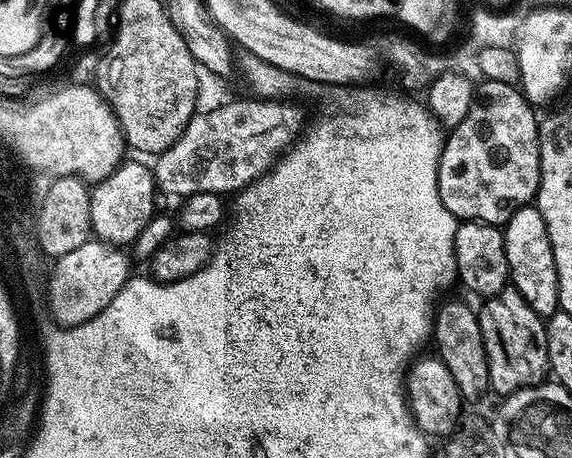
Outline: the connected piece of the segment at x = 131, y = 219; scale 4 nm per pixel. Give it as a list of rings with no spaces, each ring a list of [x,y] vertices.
[[[124,160],[112,174],[105,176],[105,180],[94,183],[90,192],[89,216],[94,237],[101,242],[110,242],[113,246],[123,248],[134,243],[141,230],[157,213],[157,187],[152,167],[148,163],[146,166],[143,162]]]

